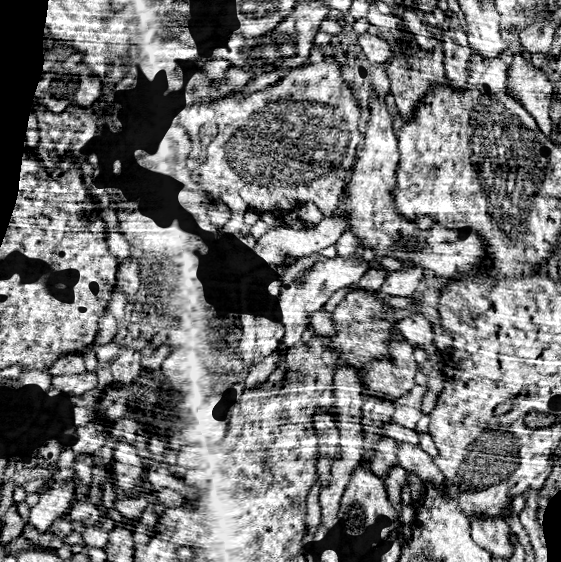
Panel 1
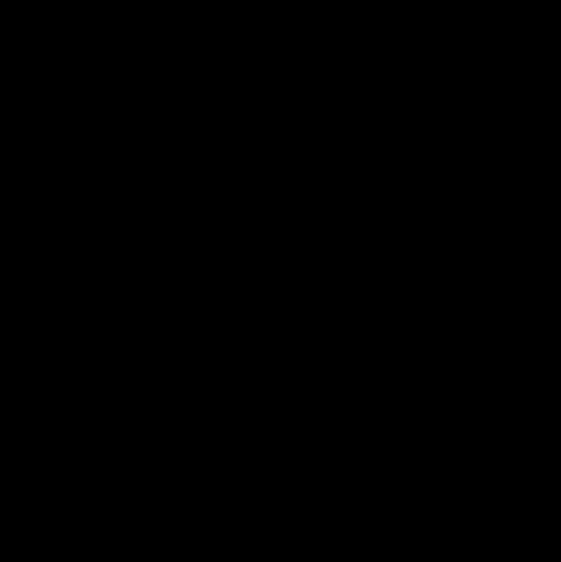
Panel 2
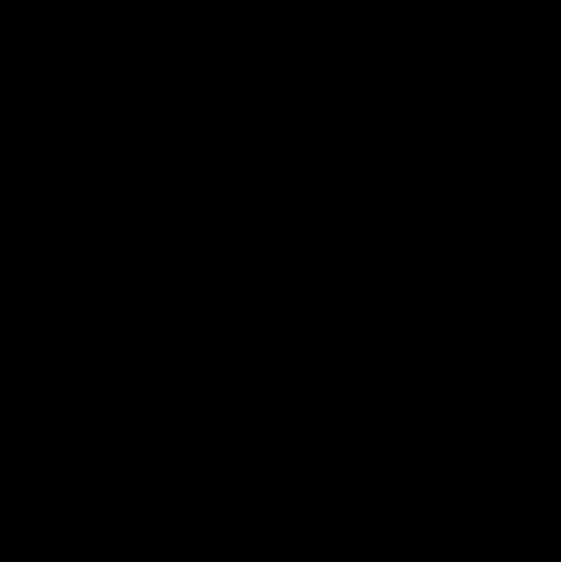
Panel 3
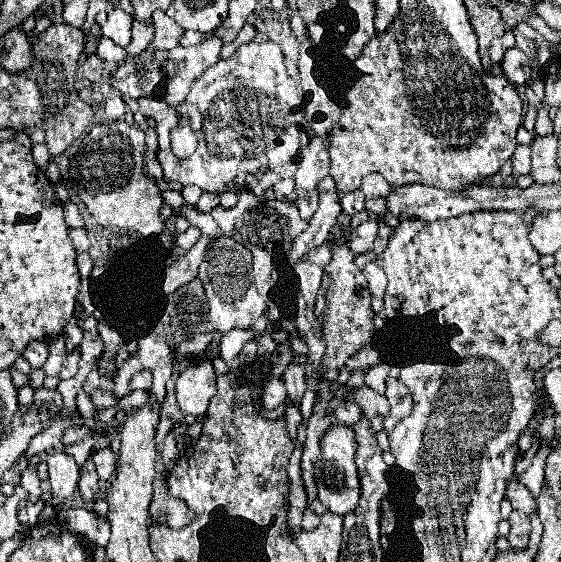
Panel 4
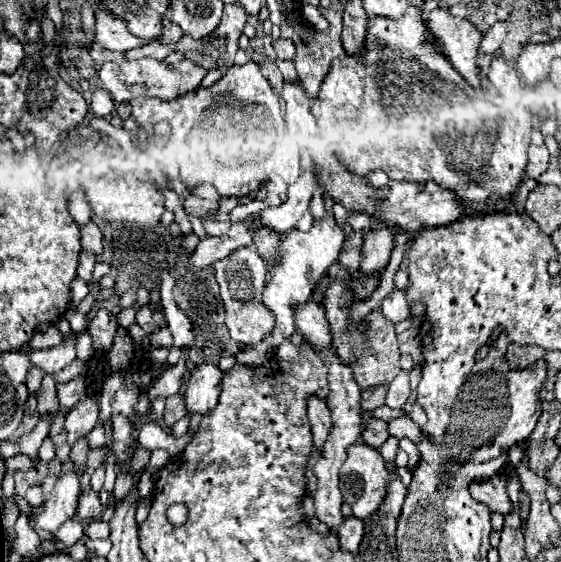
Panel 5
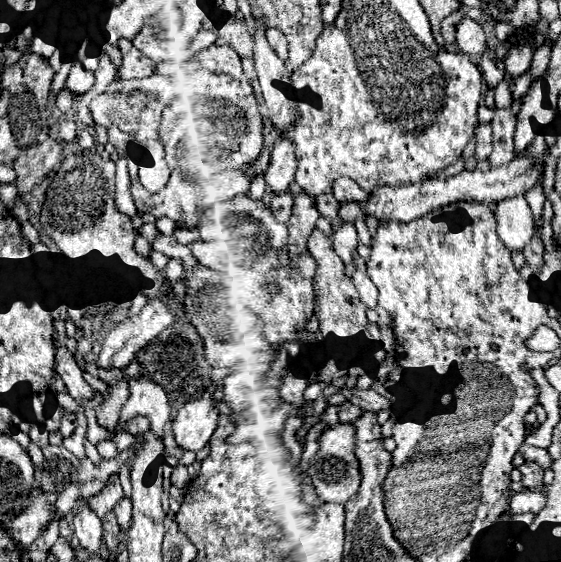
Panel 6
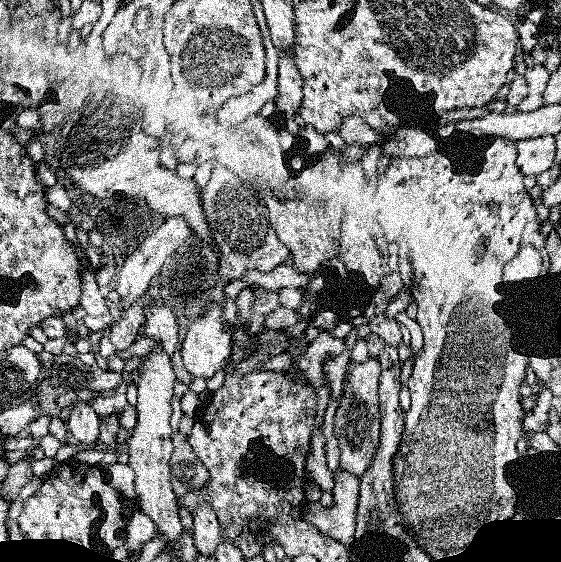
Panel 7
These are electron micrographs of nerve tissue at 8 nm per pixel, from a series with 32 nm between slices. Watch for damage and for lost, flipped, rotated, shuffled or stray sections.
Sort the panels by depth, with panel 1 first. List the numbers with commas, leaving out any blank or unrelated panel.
1, 5, 4, 6, 7

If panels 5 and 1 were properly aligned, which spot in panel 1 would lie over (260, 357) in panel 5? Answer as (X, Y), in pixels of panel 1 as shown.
(270, 371)

